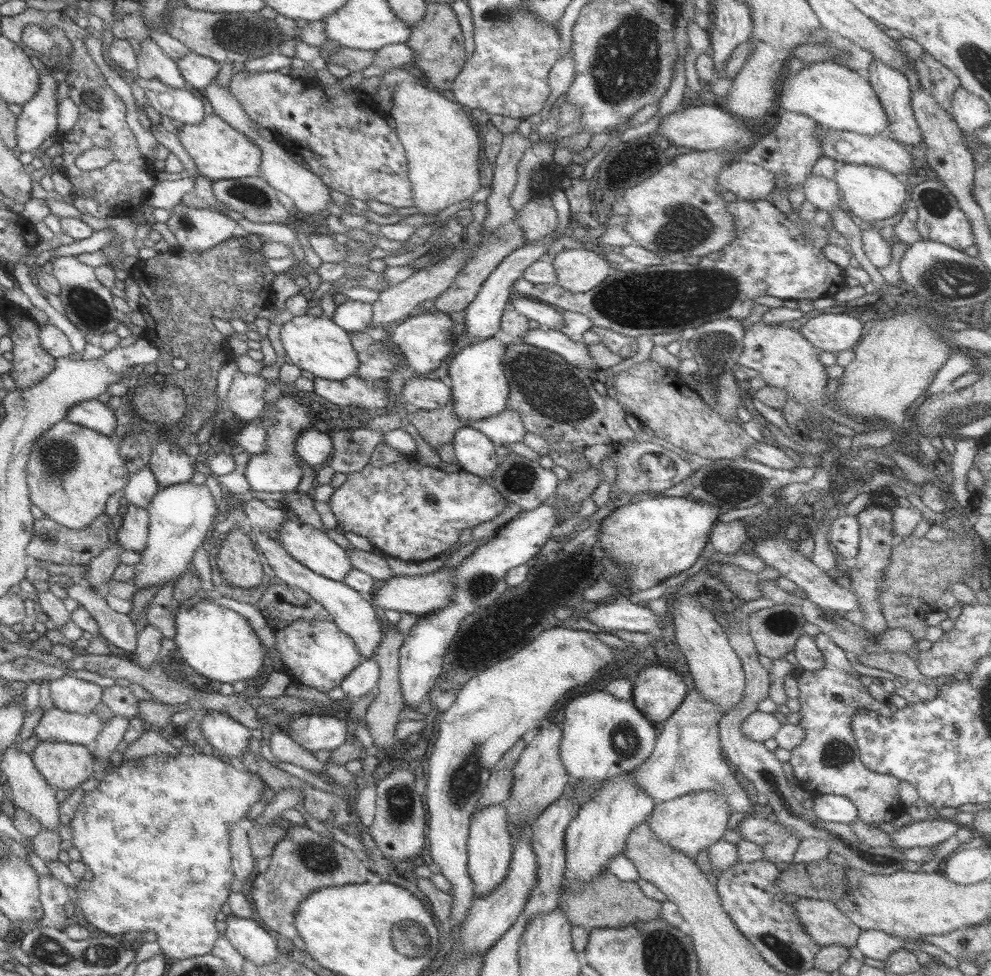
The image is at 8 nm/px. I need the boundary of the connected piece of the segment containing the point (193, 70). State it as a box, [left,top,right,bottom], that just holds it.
[177,52,221,94]

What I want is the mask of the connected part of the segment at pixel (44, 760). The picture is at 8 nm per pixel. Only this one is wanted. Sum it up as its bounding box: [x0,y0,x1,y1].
[31,741,98,790]

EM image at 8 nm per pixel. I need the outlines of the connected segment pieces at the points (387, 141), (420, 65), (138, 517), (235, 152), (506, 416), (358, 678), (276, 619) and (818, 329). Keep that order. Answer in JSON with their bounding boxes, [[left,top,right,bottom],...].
[[229,72,413,209],[405,2,466,93],[116,504,148,552],[177,114,262,181],[470,410,525,446],[340,658,380,700],[254,586,330,631],[800,313,866,355]]

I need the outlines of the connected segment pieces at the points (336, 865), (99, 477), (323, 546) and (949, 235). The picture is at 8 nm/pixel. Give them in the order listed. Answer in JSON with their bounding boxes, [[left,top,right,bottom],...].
[[250,824,369,946],[26,418,130,531],[278,515,353,582],[910,177,974,251]]

